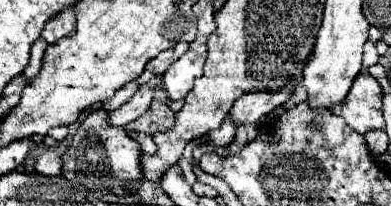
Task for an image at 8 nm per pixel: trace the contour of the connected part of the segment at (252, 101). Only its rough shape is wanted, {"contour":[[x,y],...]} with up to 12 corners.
{"contour":[[302,68],[284,90],[244,94],[230,116],[236,124],[258,122],[284,104],[300,84]]}

